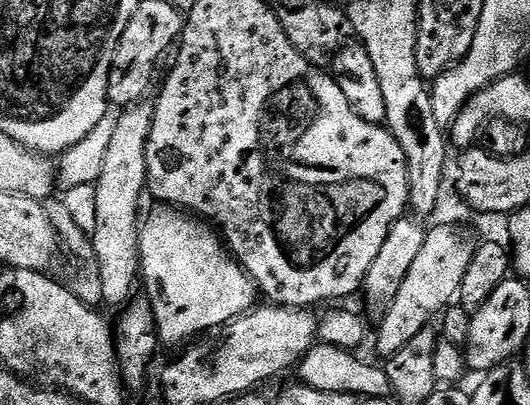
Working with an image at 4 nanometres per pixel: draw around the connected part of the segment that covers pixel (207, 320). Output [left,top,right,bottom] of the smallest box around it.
[140,204,256,344]

